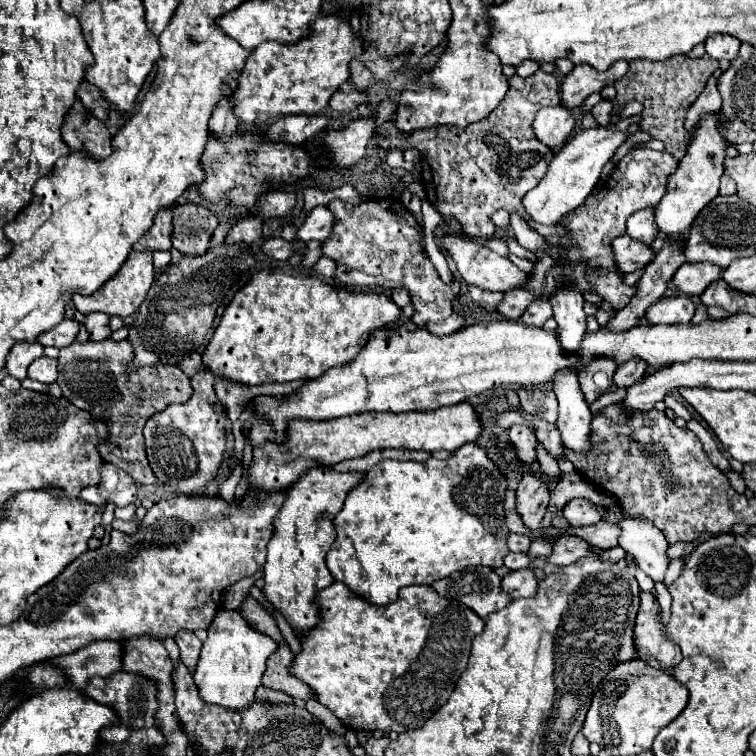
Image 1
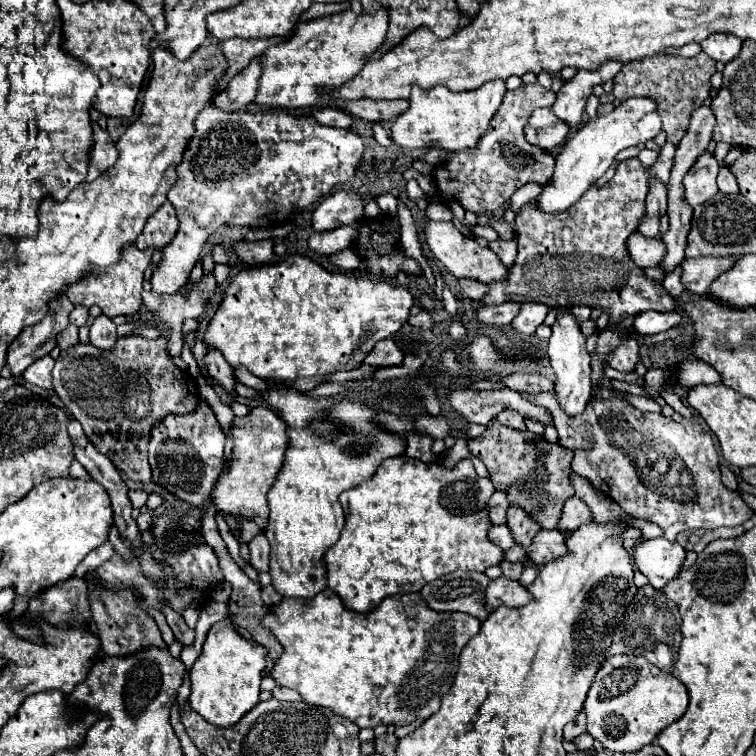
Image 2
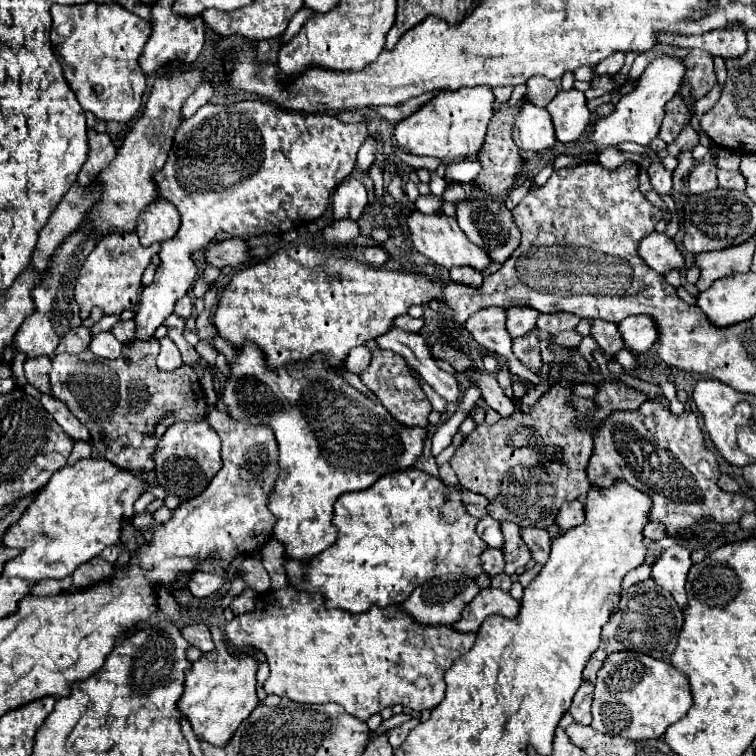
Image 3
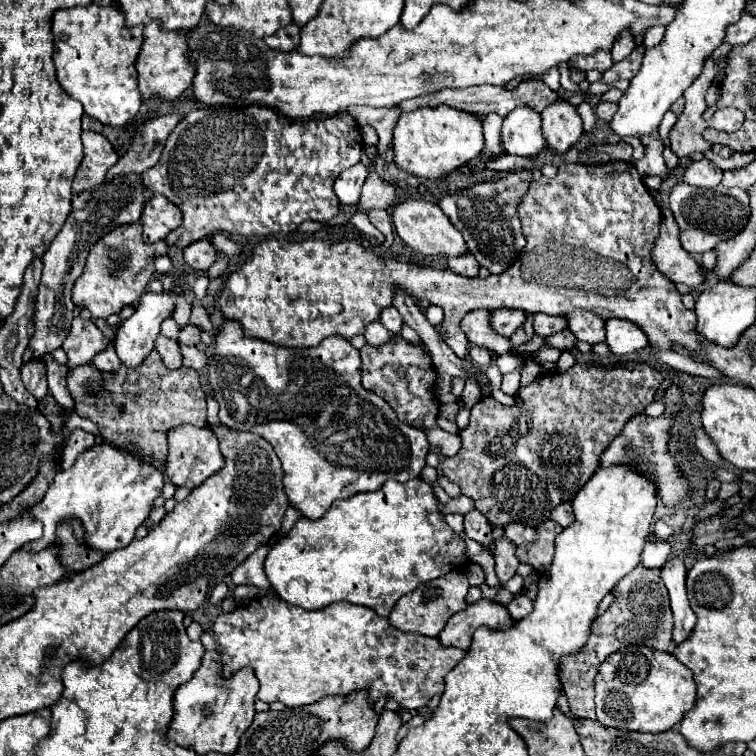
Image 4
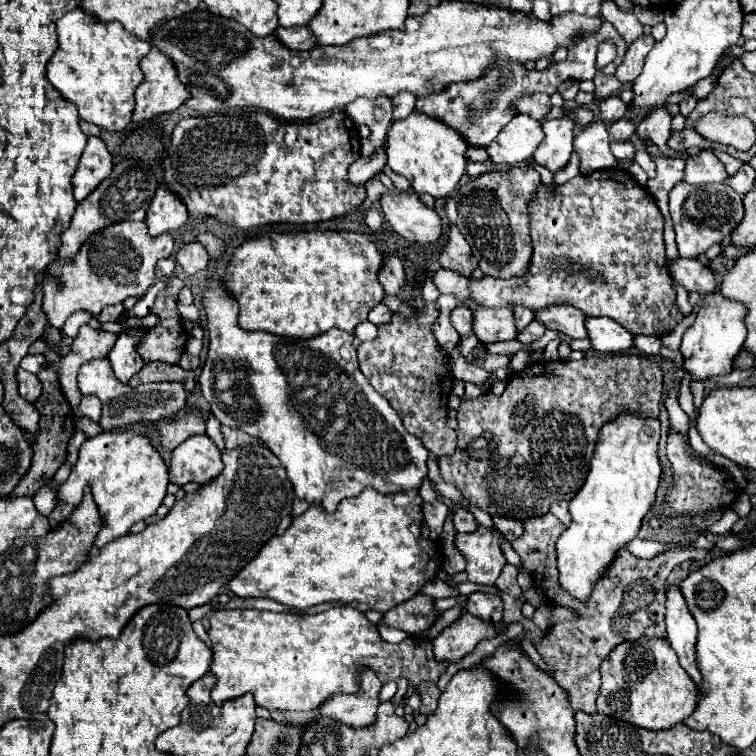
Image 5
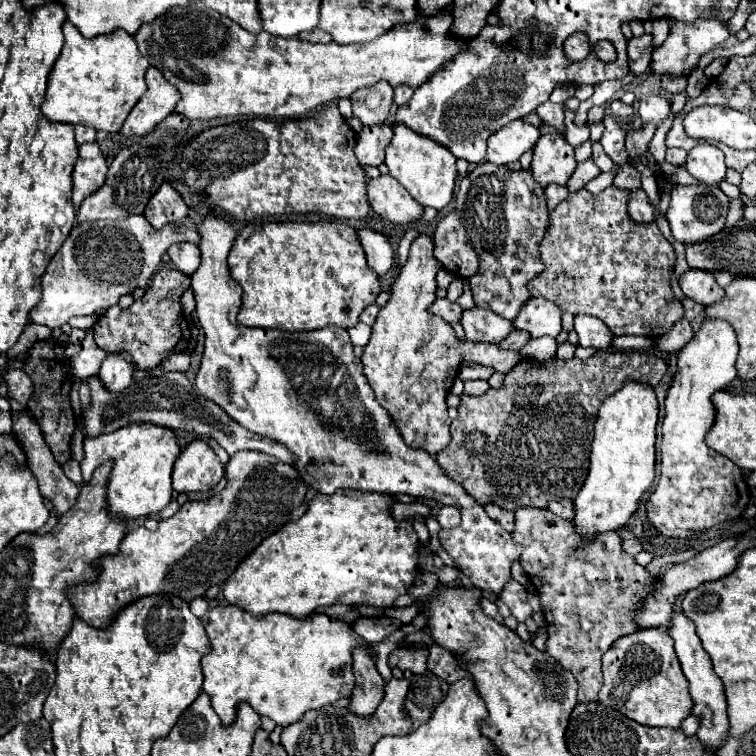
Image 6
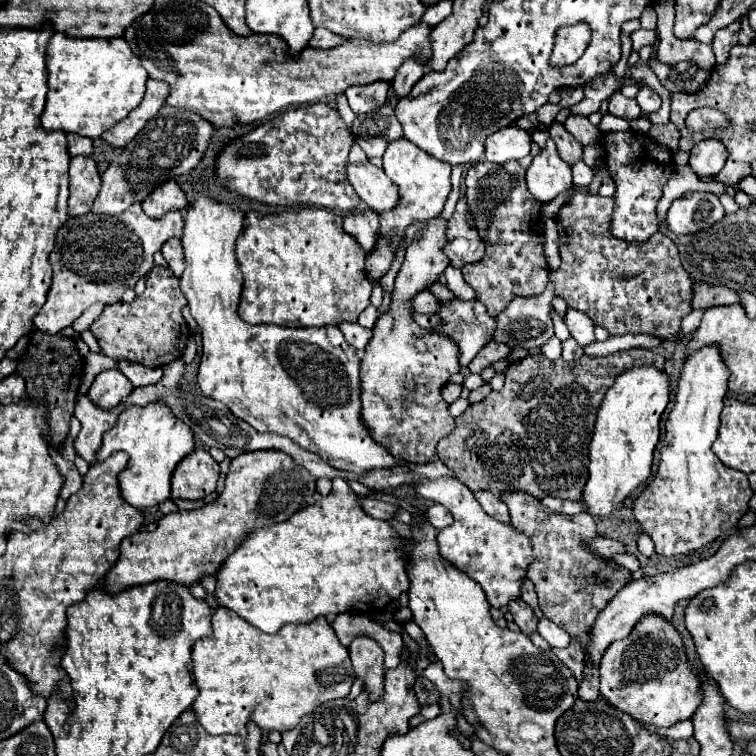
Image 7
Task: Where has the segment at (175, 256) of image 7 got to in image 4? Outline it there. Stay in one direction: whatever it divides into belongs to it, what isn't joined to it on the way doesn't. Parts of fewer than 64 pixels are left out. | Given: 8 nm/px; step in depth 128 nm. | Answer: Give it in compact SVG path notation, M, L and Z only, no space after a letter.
M198 240L196 244L190 244L186 250L184 250L184 260L194 268L194 270L208 270L214 262L216 262L216 248L212 246L210 240Z

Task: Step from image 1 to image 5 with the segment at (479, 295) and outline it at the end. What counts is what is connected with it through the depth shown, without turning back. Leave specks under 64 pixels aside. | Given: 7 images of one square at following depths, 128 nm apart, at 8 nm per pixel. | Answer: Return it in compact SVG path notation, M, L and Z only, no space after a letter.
M450 226L448 242L440 252L440 264L442 264L442 268L456 270L464 276L470 276L474 272L474 268L478 266L476 258L472 256L470 244L464 240L464 236L460 234L460 230L456 226Z

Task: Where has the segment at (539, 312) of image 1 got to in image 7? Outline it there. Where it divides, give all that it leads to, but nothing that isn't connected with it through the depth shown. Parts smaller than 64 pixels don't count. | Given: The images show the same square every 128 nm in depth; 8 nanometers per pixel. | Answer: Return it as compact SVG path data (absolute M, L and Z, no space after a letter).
M476 300L444 302L438 316L442 316L444 326L436 330L456 340L462 366L468 366L472 362L472 358L492 340L492 334L496 330L496 320L488 316L486 308Z

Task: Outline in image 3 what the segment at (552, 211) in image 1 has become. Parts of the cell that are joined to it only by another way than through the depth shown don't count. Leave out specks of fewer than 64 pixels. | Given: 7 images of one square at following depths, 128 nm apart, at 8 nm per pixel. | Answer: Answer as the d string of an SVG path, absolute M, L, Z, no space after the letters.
M672 58L654 60L640 76L638 86L630 94L620 98L620 102L616 104L616 110L610 116L596 120L596 124L588 132L588 142L594 146L594 150L576 154L578 158L576 166L598 162L598 154L604 148L618 148L622 142L650 144L658 136L658 130L664 118L664 104L678 92L682 76L684 76L684 66L680 60L672 60Z

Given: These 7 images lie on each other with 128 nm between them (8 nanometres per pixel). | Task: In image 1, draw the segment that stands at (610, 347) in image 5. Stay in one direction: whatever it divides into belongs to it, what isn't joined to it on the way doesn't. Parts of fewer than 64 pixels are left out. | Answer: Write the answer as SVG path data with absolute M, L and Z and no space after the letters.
M662 296L648 308L646 318L650 324L678 324L690 322L694 310L696 304L688 296Z

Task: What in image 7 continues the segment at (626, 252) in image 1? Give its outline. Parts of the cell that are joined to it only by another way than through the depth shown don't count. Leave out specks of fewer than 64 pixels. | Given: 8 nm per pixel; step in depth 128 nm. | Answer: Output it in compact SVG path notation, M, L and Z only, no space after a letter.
M696 282L692 286L692 308L712 308L722 304L740 302L738 294L726 286L712 286L706 282Z

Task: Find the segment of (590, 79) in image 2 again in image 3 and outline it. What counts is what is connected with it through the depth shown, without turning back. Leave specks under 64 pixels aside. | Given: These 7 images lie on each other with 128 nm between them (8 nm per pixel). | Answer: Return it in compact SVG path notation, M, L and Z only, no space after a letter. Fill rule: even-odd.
M616 52L612 56L608 56L608 60L602 60L596 68L594 68L594 78L598 76L606 76L606 74L616 74L624 64L624 54ZM574 88L568 92L560 90L558 96L546 106L546 110L552 116L556 138L564 144L578 140L590 122L590 110L586 108L586 98L582 92Z

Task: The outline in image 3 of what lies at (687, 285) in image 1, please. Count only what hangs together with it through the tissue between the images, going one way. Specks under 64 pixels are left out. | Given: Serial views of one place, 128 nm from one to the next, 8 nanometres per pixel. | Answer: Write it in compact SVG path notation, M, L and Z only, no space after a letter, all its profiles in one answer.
M748 240L748 244L742 244L740 248L698 254L694 258L694 264L700 268L700 278L696 282L698 292L706 290L718 278L748 272L752 264L752 254L754 254L754 240Z

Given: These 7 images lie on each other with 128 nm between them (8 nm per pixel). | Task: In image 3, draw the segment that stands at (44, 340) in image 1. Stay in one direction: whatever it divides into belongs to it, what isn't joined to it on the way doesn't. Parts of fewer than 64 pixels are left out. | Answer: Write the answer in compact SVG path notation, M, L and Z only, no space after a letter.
M74 328L72 332L68 332L68 336L64 336L56 348L56 352L68 352L68 354L80 354L84 350L88 350L90 344L90 330L88 328Z

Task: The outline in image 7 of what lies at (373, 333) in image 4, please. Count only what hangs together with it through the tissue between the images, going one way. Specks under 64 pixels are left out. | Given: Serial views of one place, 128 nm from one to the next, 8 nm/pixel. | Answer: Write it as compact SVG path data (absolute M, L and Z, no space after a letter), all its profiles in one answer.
M338 324L338 328L342 330L342 334L346 336L346 340L356 348L356 350L364 350L368 340L372 338L372 330L364 328L360 324Z

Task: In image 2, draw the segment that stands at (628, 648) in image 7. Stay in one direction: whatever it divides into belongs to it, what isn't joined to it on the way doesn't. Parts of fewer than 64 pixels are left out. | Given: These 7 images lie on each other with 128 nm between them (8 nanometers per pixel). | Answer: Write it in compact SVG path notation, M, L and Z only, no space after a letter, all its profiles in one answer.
M610 656L608 660L604 660L600 674L596 674L596 680L584 704L584 712L588 718L588 734L600 740L604 748L612 752L636 752L652 744L660 730L676 722L686 712L686 706L688 706L686 686L672 674L656 668L642 656Z

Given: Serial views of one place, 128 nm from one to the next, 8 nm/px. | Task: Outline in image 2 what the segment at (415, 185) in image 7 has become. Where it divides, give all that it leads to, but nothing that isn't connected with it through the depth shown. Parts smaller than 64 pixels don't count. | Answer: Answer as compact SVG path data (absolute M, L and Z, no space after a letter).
M492 80L468 92L450 92L448 88L432 88L432 92L420 92L420 88L414 88L408 100L410 106L394 120L390 136L394 144L404 150L428 146L442 146L446 150L472 148L476 140L486 132L488 122L496 114L498 104L502 102L506 92L508 90L504 80Z

